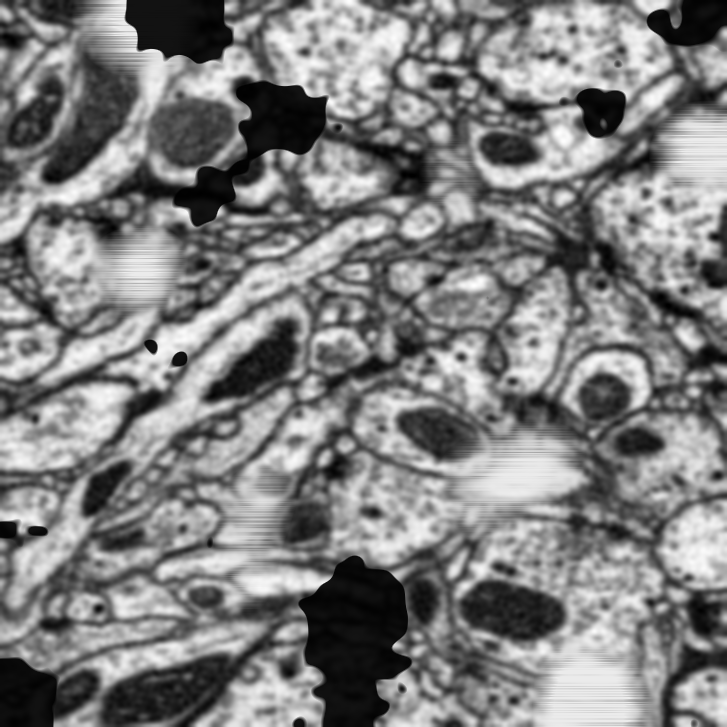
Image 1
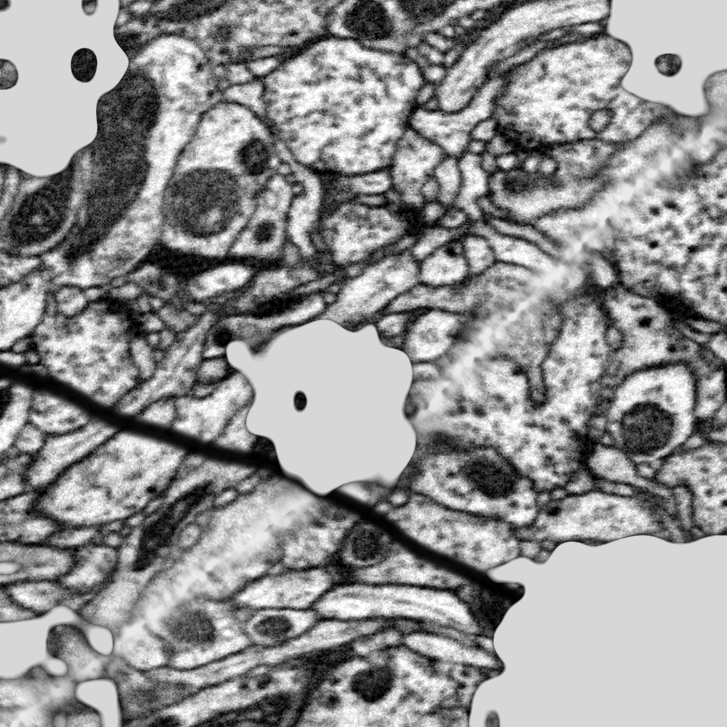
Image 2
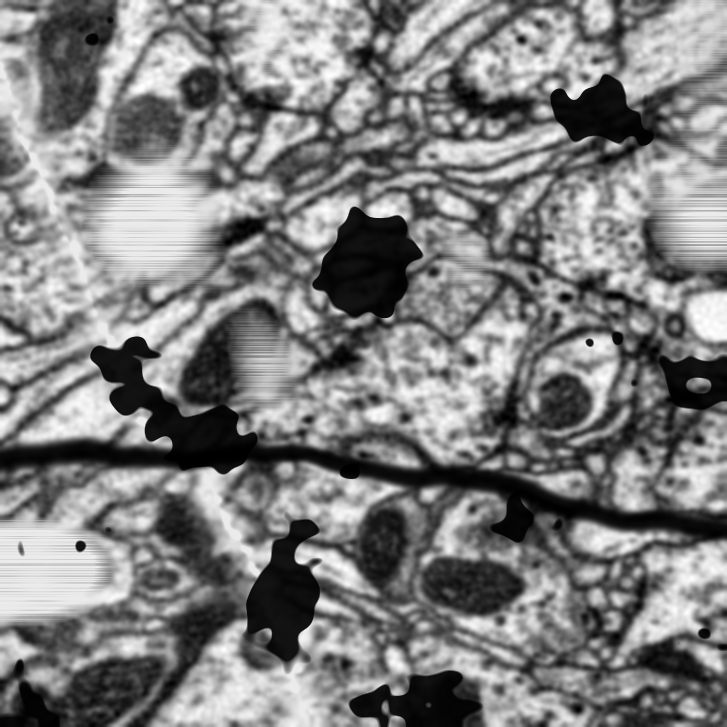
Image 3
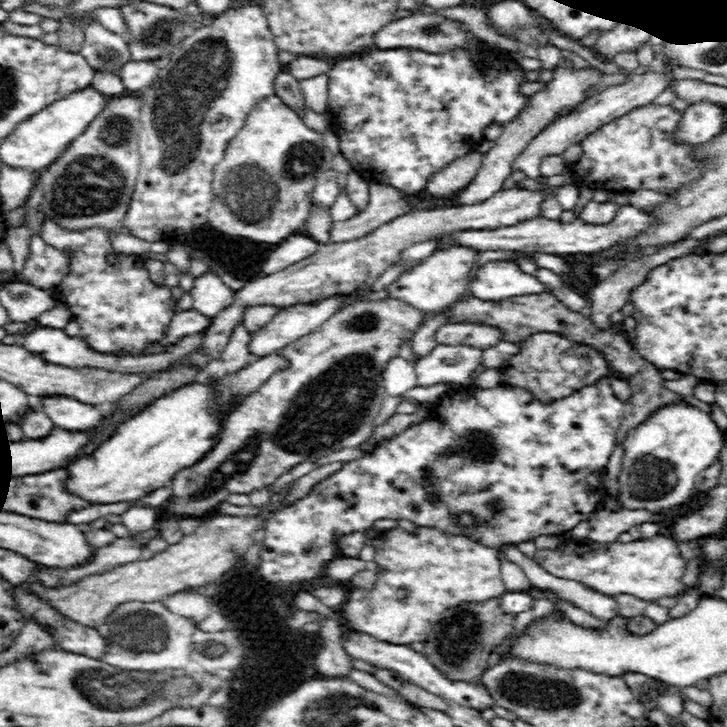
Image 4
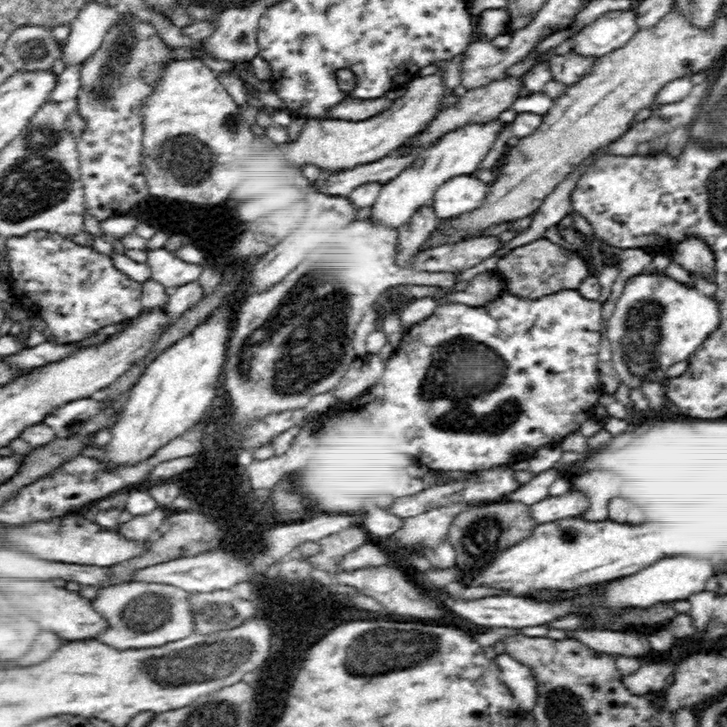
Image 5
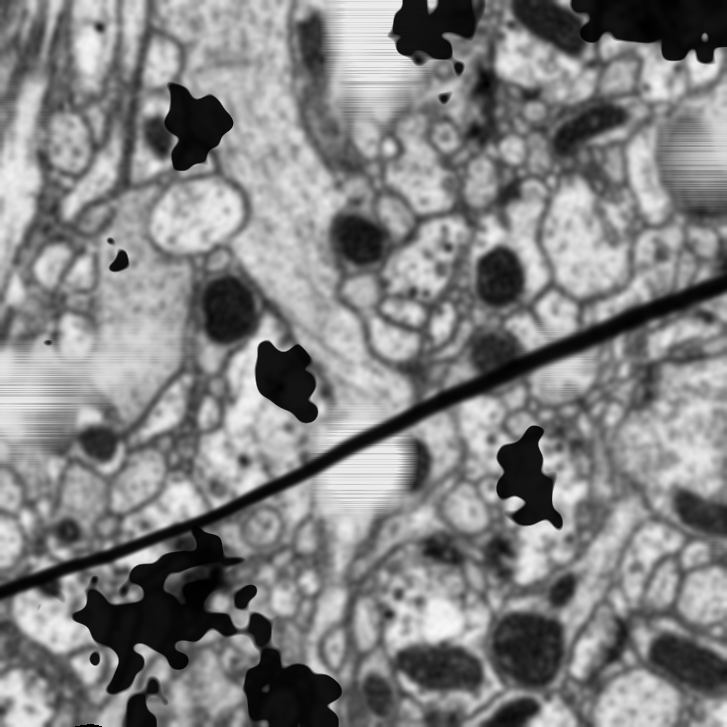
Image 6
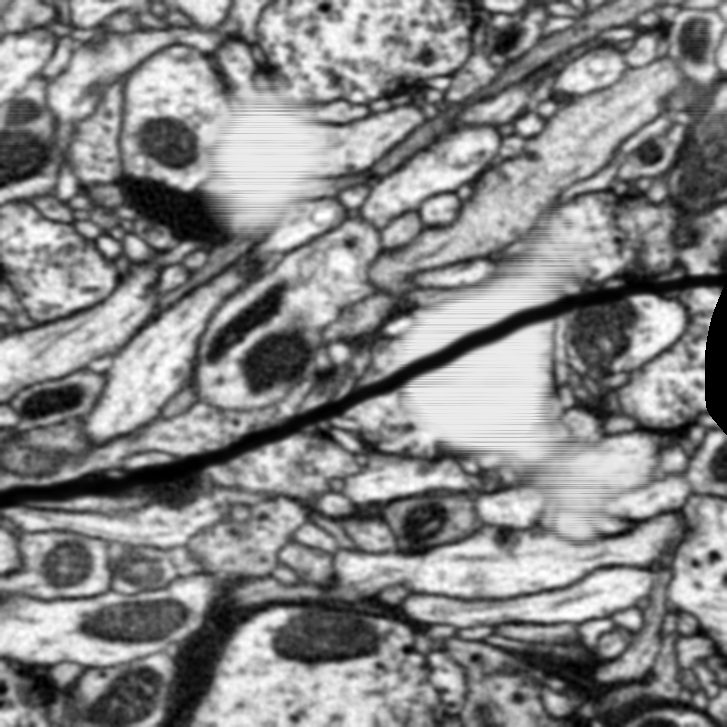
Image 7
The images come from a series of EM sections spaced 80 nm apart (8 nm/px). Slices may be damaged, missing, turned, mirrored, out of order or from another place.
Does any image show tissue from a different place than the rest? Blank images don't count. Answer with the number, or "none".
6

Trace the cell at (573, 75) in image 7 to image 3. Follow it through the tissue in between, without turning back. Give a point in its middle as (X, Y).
(599, 14)

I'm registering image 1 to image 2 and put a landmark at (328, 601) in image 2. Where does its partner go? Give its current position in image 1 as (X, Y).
(253, 577)

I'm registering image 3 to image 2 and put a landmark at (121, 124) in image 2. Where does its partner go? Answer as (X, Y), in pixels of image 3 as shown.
(75, 43)

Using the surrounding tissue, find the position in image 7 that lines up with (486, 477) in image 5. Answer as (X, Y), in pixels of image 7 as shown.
(431, 469)

